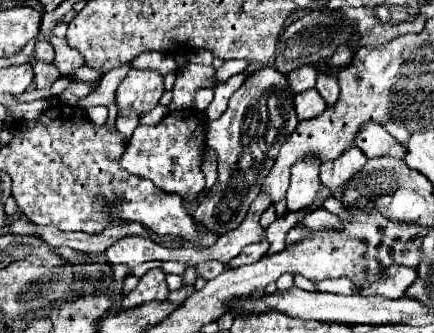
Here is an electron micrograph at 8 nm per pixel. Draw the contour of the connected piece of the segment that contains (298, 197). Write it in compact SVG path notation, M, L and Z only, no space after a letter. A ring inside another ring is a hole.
M313 157L297 163L291 169L291 185L287 189L287 211L297 213L315 203L317 193L321 189L319 183L319 165Z

